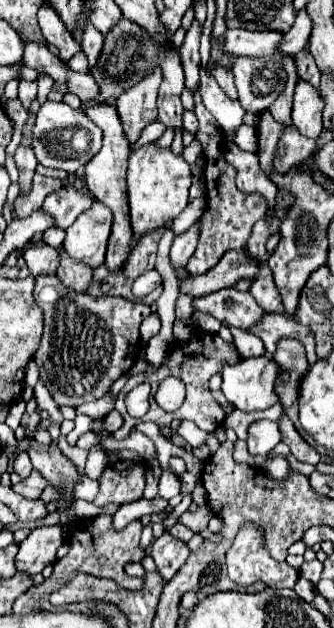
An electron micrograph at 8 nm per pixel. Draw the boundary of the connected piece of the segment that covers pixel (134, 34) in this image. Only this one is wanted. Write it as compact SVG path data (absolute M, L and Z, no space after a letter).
M124 19L120 21L120 25L116 25L116 29L112 29L112 33L108 33L106 41L104 41L104 55L100 55L100 65L96 65L96 69L90 69L92 77L96 77L96 83L100 85L100 89L104 89L104 97L98 97L96 101L84 103L84 105L96 105L96 103L110 103L116 97L120 97L120 93L124 93L124 89L130 87L130 83L140 81L140 77L144 77L144 73L148 69L152 69L152 65L160 65L162 73L164 73L164 81L160 87L160 97L158 97L158 113L160 113L160 123L164 123L166 127L182 127L182 103L180 103L180 93L184 89L184 71L182 71L182 63L178 57L178 51L172 45L158 45L154 43L148 33L144 33L144 29L140 29L138 25L132 25L132 21Z

